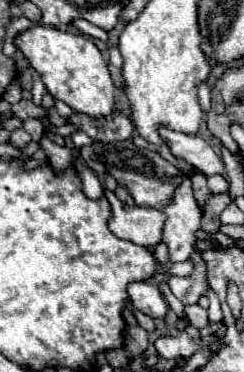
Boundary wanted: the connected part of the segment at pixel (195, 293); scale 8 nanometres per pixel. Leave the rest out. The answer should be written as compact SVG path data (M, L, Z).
M193 251L193 273L187 277L171 277L171 285L181 285L181 301L183 305L195 305L199 297L203 297L209 289L207 283L207 263L201 259L201 251Z

